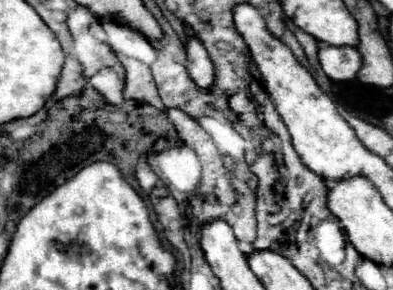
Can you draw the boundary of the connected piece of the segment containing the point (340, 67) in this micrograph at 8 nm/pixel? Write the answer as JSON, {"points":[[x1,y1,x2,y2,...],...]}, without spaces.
{"points":[[320,47,320,65,332,81,356,81,362,67,362,55,354,47]]}

